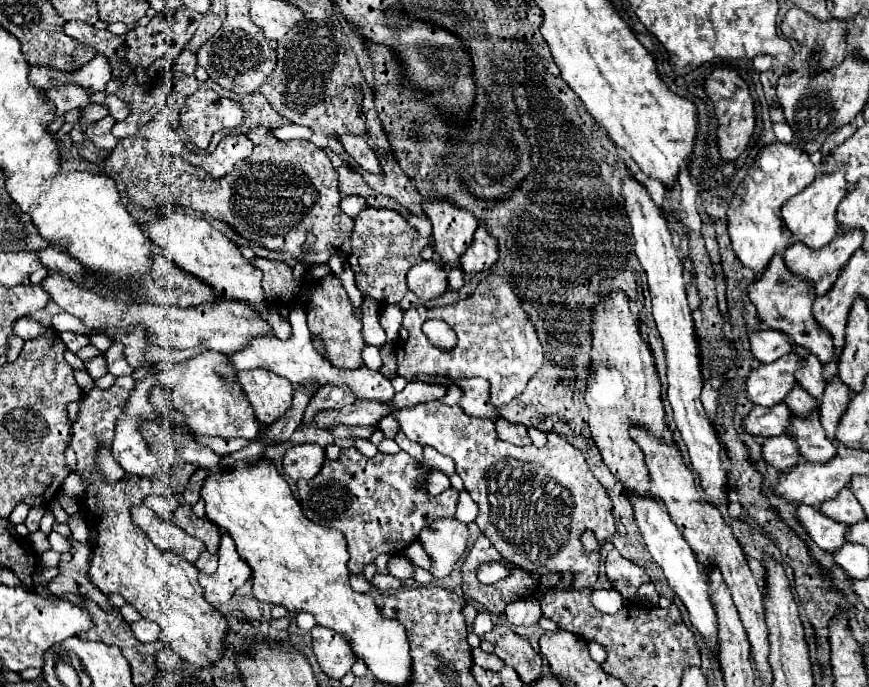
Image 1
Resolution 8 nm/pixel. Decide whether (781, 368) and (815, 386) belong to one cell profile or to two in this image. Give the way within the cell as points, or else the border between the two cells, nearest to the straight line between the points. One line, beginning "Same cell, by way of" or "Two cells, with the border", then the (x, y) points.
Two cells, with the border (793, 352), (798, 353), (798, 355), (801, 355), (805, 359), (804, 368), (800, 369), (796, 373), (797, 384)

